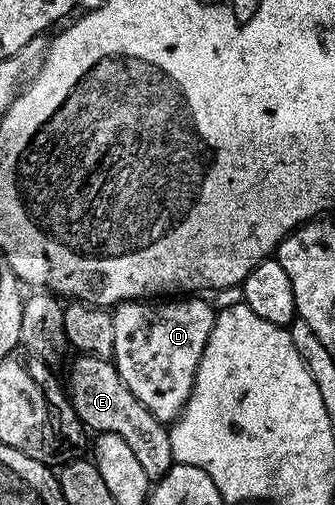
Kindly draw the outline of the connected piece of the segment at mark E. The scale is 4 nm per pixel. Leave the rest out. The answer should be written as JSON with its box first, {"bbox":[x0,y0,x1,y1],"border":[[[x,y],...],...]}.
{"bbox":[65,354,176,480],"border":[[[79,354],[76,359],[71,366],[71,375],[68,376],[67,382],[65,378],[65,389],[70,397],[71,407],[75,409],[75,415],[79,417],[80,422],[88,431],[95,430],[94,432],[99,434],[121,436],[121,440],[125,440],[125,444],[129,444],[130,450],[137,455],[141,468],[145,468],[145,476],[149,476],[152,480],[165,476],[165,472],[169,472],[169,468],[176,465],[171,447],[170,429],[159,422],[157,416],[153,416],[153,412],[149,412],[149,408],[145,408],[145,404],[141,404],[141,400],[137,400],[133,392],[129,392],[129,388],[125,388],[125,380],[121,380],[114,361],[98,358],[92,354]]]}

